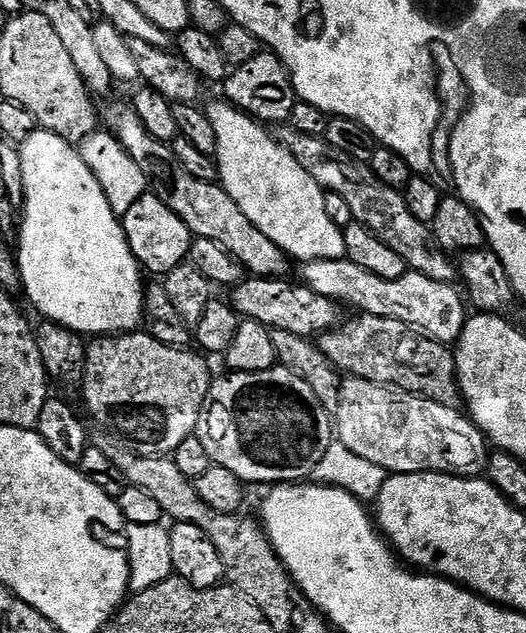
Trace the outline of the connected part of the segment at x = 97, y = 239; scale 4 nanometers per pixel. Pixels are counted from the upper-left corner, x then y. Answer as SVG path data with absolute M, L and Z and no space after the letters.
M41 128L35 130L32 136L28 136L26 142L21 143L20 149L22 152L22 175L24 176L24 200L20 207L20 229L16 234L16 239L18 238L16 257L18 271L22 277L22 290L24 295L26 294L27 300L42 313L41 317L45 321L55 322L83 336L117 336L137 331L144 322L144 281L142 282L144 274L138 261L134 258L134 253L130 250L126 233L122 231L119 215L112 212L112 208L108 204L108 196L104 196L104 188L100 188L100 180L96 180L92 168L88 168L88 164L84 164L81 153L71 143L47 130Z

